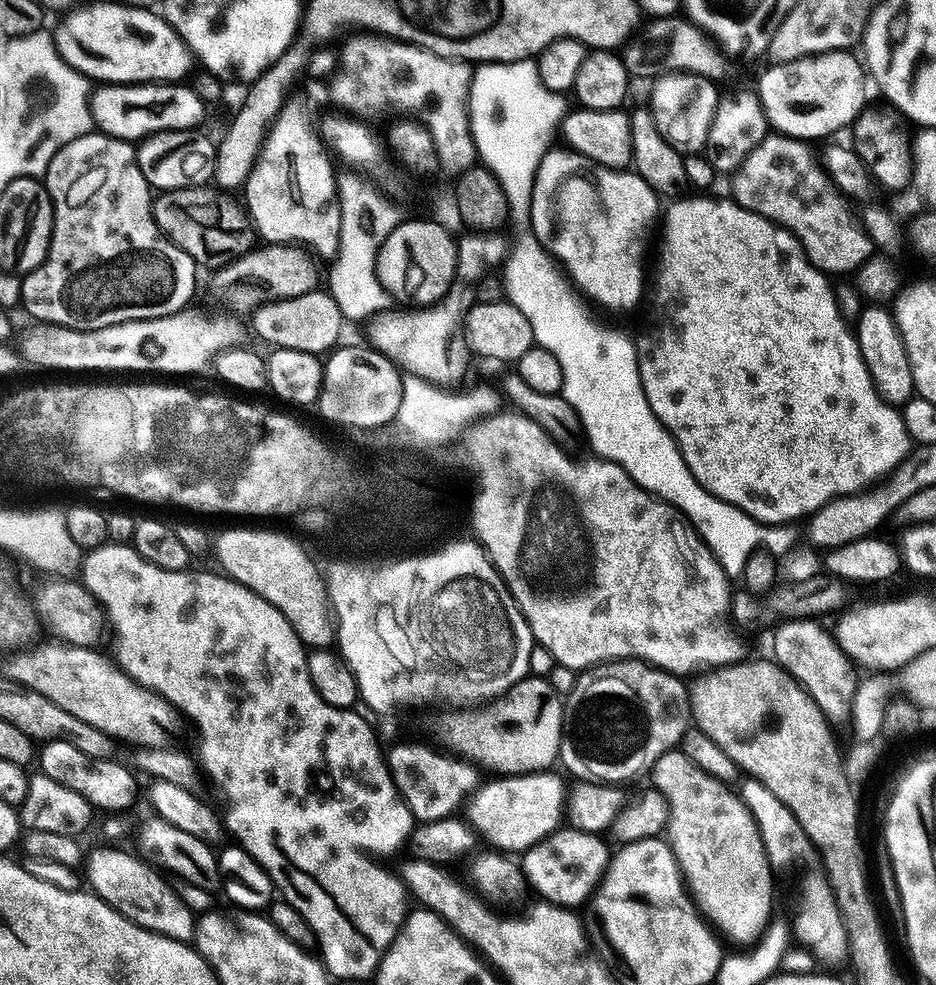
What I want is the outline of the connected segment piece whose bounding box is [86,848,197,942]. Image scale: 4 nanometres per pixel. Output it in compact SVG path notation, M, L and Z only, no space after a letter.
M96 848L86 858L87 883L89 880L92 883L89 884L91 891L101 896L111 908L118 910L118 914L146 931L169 936L172 940L191 941L196 934L197 917L186 906L186 902L182 902L175 887L171 883L167 884L155 872L157 869L147 859L144 860L118 848Z

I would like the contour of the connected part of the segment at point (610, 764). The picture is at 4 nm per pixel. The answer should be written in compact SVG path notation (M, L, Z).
M614 660L607 664L598 664L595 668L581 671L576 677L574 690L564 700L564 733L560 735L559 763L564 764L568 772L573 772L580 782L599 782L613 786L623 785L623 780L632 780L639 772L647 773L652 763L662 754L673 751L683 741L684 731L690 726L690 688L681 677L672 675L671 672L663 672L661 668L655 668L653 664L645 664L643 660Z

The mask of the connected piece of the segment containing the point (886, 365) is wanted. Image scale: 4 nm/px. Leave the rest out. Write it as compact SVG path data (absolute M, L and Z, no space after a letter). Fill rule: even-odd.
M876 302L861 307L860 315L854 320L854 335L866 362L866 370L870 370L870 378L884 403L902 406L915 393L914 374L910 370L910 358L906 354L906 346L896 325L895 315L884 308L887 307Z

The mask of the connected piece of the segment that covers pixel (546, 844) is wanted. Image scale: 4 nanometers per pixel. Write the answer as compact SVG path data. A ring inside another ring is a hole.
M571 826L557 828L523 853L522 871L527 887L532 887L541 901L559 904L564 910L576 910L579 904L587 905L610 859L610 848L600 839L595 832L583 832Z

